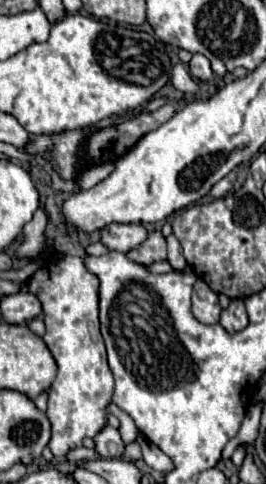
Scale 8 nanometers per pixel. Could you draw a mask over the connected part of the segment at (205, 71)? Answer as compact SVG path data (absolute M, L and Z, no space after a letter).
M194 54L190 60L190 74L198 80L210 80L212 78L212 68L210 68L210 60L204 54Z

